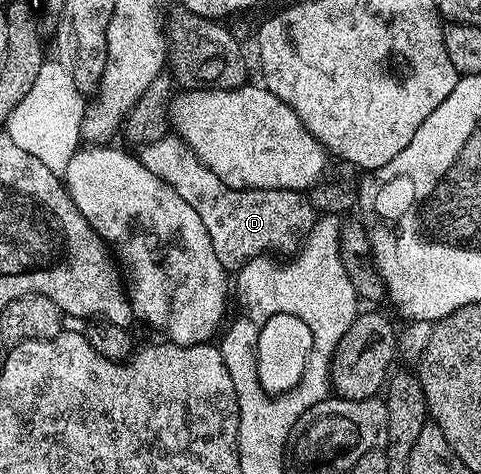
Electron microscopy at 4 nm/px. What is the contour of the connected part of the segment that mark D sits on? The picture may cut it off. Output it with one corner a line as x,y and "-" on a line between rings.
165,133
160,140
141,146
138,160
154,177
162,180
170,189
174,189
174,193
178,193
178,197
182,197
182,201
186,201
186,205
194,209
194,213
198,213
202,225
206,225
206,233
210,237
214,253
225,269
239,269
251,259
261,258
265,253
276,253
272,251
278,250
279,247
289,253
295,252
318,218
317,210
301,192
278,189
245,191
243,187
227,187
221,179
214,177
214,173
210,173
210,169
202,165
202,161
198,161
196,154
179,137
172,133

